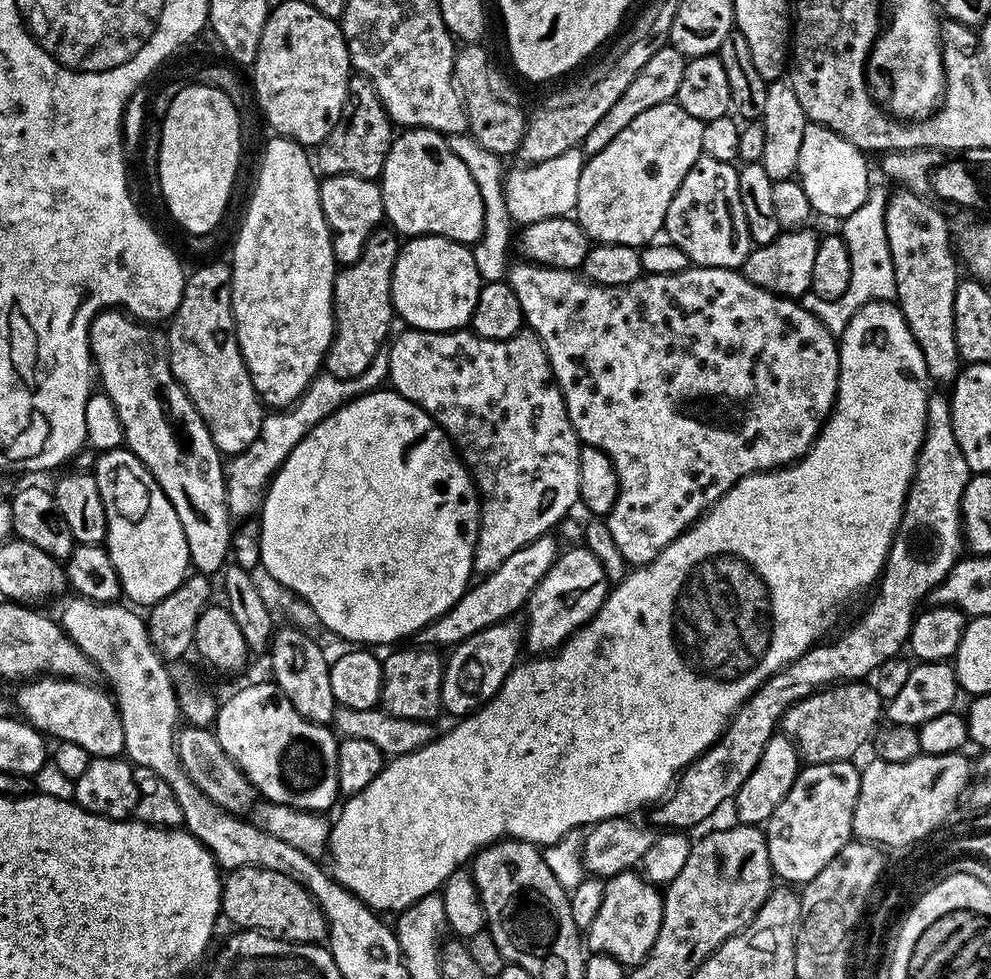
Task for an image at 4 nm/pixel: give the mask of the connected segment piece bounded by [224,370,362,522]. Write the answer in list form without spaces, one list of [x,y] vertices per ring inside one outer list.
[[[321,371],[315,376],[308,389],[299,396],[295,404],[283,409],[272,410],[267,413],[258,430],[258,438],[246,446],[236,456],[227,461],[224,481],[226,482],[226,502],[230,514],[237,521],[244,522],[255,517],[264,506],[264,494],[271,484],[277,470],[286,462],[290,450],[318,426],[330,414],[334,414],[349,400],[361,395],[360,380],[343,380],[334,378],[328,371]]]

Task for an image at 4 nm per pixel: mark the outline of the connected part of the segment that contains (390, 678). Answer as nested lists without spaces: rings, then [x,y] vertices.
[[[415,646],[416,648],[400,648],[397,647],[395,650],[397,652],[392,652],[387,657],[383,657],[382,663],[384,669],[382,670],[382,694],[380,695],[380,704],[382,705],[385,712],[394,714],[398,718],[410,718],[411,720],[426,720],[429,722],[435,721],[436,715],[441,715],[444,703],[442,702],[442,682],[444,681],[444,665],[445,661],[442,659],[441,653],[435,648],[430,648],[427,646]]]

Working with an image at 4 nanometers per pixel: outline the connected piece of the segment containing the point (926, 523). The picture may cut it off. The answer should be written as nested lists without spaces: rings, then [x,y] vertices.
[[[929,395],[928,421],[924,427],[924,441],[916,459],[912,484],[908,487],[908,497],[900,519],[900,529],[896,532],[896,539],[892,542],[891,550],[888,551],[888,562],[884,565],[878,587],[875,589],[877,592],[876,597],[872,600],[872,605],[865,610],[860,621],[853,628],[848,629],[838,640],[834,640],[830,644],[817,643],[808,651],[803,652],[794,662],[790,662],[782,670],[775,672],[769,680],[762,682],[759,690],[732,715],[732,721],[724,727],[724,733],[720,735],[719,740],[715,744],[711,744],[695,762],[680,773],[667,799],[651,809],[651,812],[653,811],[653,822],[651,821],[651,823],[657,829],[660,827],[660,830],[689,830],[688,828],[694,827],[695,824],[710,819],[731,796],[733,799],[744,787],[746,778],[750,778],[754,766],[758,766],[758,758],[762,758],[762,750],[766,746],[766,742],[777,731],[778,725],[784,719],[784,711],[790,705],[797,704],[802,698],[820,691],[821,688],[841,682],[867,681],[872,672],[878,670],[878,666],[882,666],[882,662],[886,662],[886,658],[901,655],[902,649],[907,645],[912,624],[916,621],[918,609],[931,597],[934,589],[944,581],[946,574],[950,574],[950,570],[961,560],[962,553],[965,551],[966,541],[960,507],[969,479],[968,463],[958,446],[958,438],[954,438],[952,405],[949,397],[947,395]]]

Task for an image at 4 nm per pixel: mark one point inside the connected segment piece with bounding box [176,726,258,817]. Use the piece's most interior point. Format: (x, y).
(207, 765)

